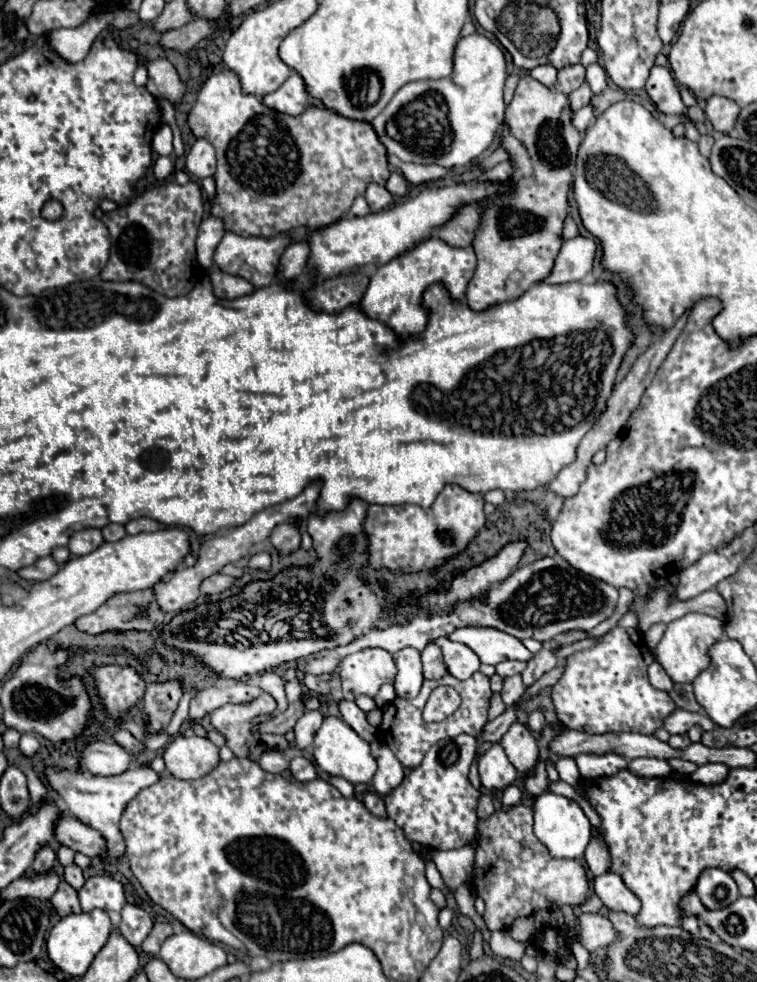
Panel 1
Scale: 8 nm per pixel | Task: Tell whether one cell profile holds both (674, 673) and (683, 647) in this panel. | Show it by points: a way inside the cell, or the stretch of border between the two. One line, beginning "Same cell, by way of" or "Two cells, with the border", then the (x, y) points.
Same cell, by way of (688, 662)

